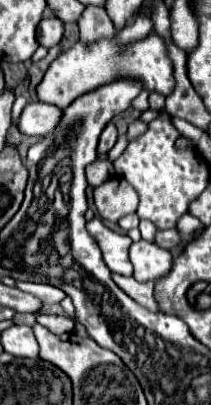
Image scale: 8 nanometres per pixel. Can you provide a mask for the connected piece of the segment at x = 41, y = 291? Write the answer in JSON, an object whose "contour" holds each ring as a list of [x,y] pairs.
{"contour":[[[17,281],[17,287],[21,291],[27,291],[35,297],[39,297],[43,303],[61,303],[65,299],[65,291],[53,287],[53,285],[45,285],[45,283],[23,283]]]}

